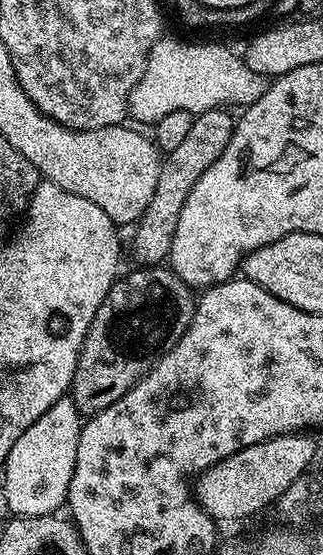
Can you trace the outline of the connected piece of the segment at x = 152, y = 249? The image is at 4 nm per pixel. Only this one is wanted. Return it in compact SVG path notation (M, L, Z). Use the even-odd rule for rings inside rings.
M215 109L205 111L203 115L193 116L188 133L184 136L184 141L176 149L168 152L162 159L162 168L159 173L159 181L156 183L155 195L148 202L148 207L144 209L138 228L138 263L142 265L158 265L169 256L170 246L172 245L172 237L176 233L176 225L180 221L180 211L184 209L184 201L188 201L188 193L192 193L192 185L196 185L196 181L204 173L204 169L208 169L208 165L212 165L212 161L216 161L220 157L220 153L224 153L224 149L228 145L228 141L234 132L235 116L229 115L229 110Z

